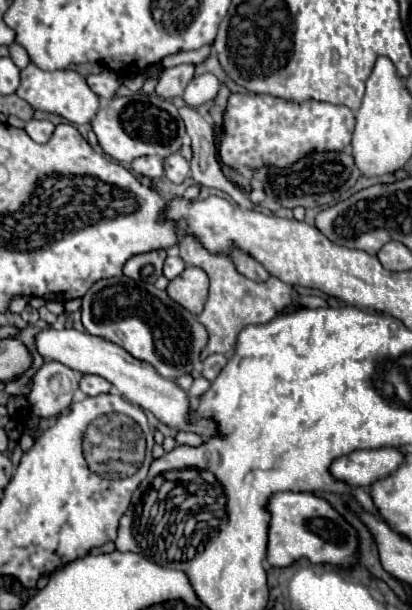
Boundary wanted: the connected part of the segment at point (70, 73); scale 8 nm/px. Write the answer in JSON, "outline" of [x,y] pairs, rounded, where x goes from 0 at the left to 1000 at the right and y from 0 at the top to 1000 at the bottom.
{"outline":[[[73,105],[53,115],[53,138],[49,138],[39,154],[53,164],[63,164],[78,177],[141,187],[184,207],[214,203],[243,174],[238,154],[228,154],[218,148],[218,141],[209,138],[209,128],[199,121],[189,121],[184,115],[131,115],[131,118],[121,118],[121,115],[97,115],[92,108]]]}

